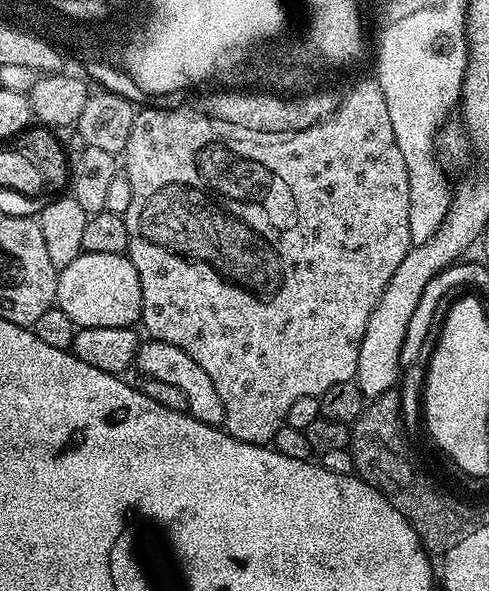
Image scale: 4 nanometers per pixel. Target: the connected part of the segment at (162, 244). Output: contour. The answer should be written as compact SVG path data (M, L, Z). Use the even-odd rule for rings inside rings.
M360 78L356 82L358 86L352 88L352 92L348 92L348 97L344 100L344 108L340 108L340 116L336 116L336 120L332 120L332 124L328 124L328 128L316 128L316 132L304 132L304 136L296 136L296 140L288 140L288 144L276 144L276 148L244 148L244 144L238 144L236 150L242 152L242 154L238 154L232 148L224 146L222 142L214 140L214 154L202 154L202 158L196 158L194 156L196 148L212 136L211 127L204 120L192 120L192 116L172 116L172 112L156 112L151 106L144 106L137 111L134 126L130 129L130 142L126 142L122 153L122 171L130 178L132 187L130 210L123 215L128 235L126 255L132 261L134 270L138 270L138 282L142 286L142 310L140 311L142 325L144 324L145 330L148 331L147 335L151 339L170 342L170 346L178 346L178 350L186 350L186 354L190 354L190 358L194 358L194 362L198 362L198 366L202 366L202 370L206 370L210 382L214 382L214 390L218 390L218 398L222 398L223 427L234 439L247 444L264 446L271 442L278 429L285 427L286 410L290 410L290 405L297 398L303 396L321 397L326 390L329 390L330 386L335 386L338 382L352 380L355 377L358 366L358 350L362 346L362 334L366 334L366 322L370 322L370 314L374 310L374 306L378 306L378 302L382 298L382 290L386 290L386 282L390 282L390 278L394 275L394 270L398 270L402 258L406 258L406 254L414 247L410 236L412 192L408 167L406 162L402 162L402 150L398 150L398 142L394 138L394 126L390 126L390 110L386 106L386 98L382 98L382 90L375 79Z

